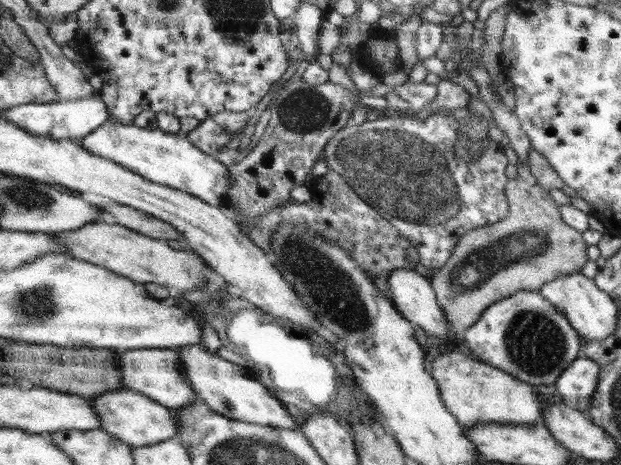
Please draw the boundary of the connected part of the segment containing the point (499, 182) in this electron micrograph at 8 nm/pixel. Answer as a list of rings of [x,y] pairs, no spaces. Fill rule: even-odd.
[[[413,113],[386,114],[371,122],[365,121],[361,126],[352,119],[336,132],[325,145],[322,159],[326,162],[328,172],[335,171],[368,205],[387,216],[388,221],[398,228],[417,249],[419,263],[429,269],[441,268],[450,257],[455,245],[465,233],[486,225],[498,223],[506,217],[509,204],[504,193],[506,182],[504,174],[509,164],[503,148],[488,136],[488,122],[484,117],[473,115],[467,123],[460,125],[449,115],[434,113],[426,119],[420,119]],[[458,133],[468,133],[473,141],[484,139],[484,152],[476,162],[464,160],[457,155],[454,143]]]

